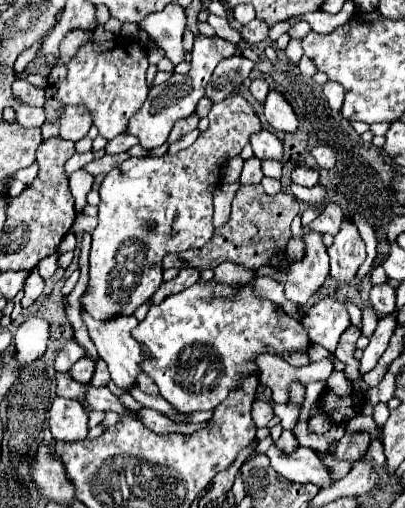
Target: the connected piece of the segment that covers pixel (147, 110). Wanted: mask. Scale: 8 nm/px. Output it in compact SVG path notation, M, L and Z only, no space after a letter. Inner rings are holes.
M197 34L193 50L191 50L191 68L189 68L189 72L187 74L173 74L165 84L153 86L149 90L147 102L143 104L139 114L135 114L135 118L131 118L129 132L139 138L139 144L145 150L153 150L153 148L165 144L173 124L177 120L183 120L183 118L187 118L187 116L191 116L195 112L197 102L205 96L205 86L207 86L215 66L223 58L229 58L229 56L235 56L235 54L237 54L237 44L227 42L223 38L217 38L217 36L207 38L203 34Z

